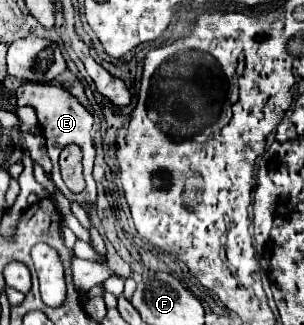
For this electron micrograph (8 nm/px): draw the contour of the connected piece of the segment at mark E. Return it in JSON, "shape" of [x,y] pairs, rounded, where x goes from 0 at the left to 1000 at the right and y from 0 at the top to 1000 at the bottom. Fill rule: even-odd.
{"shape":[[[79,252],[59,277],[53,277],[53,320],[59,326],[99,326],[118,338],[118,363],[132,382],[132,412],[151,431],[158,449],[158,480],[171,492],[171,554],[184,566],[184,578],[230,615],[230,622],[257,622],[257,628],[303,628],[316,622],[316,560],[303,548],[303,505],[309,505],[309,437],[296,418],[296,394],[303,394],[303,357],[296,345],[257,314],[250,295],[237,295],[211,265],[197,258],[112,258],[112,252]],[[217,443],[257,443],[276,468],[276,548],[283,548],[283,578],[263,597],[243,597],[224,585],[224,572],[204,560],[197,548],[197,517],[191,517],[191,480],[197,462]]]}

